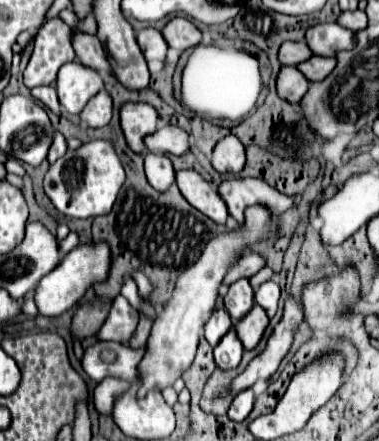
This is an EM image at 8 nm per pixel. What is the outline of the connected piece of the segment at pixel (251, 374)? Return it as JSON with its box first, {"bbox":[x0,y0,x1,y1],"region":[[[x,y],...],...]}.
{"bbox":[229,299,303,395],"region":[[[289,299],[283,307],[281,321],[273,327],[273,333],[267,339],[266,347],[247,365],[247,369],[241,375],[237,375],[231,381],[231,387],[229,387],[231,395],[237,395],[239,391],[249,389],[259,379],[269,379],[277,371],[281,359],[285,357],[285,353],[293,343],[293,331],[295,331],[293,323],[301,319],[303,319],[303,309],[295,303],[295,299]]]}

